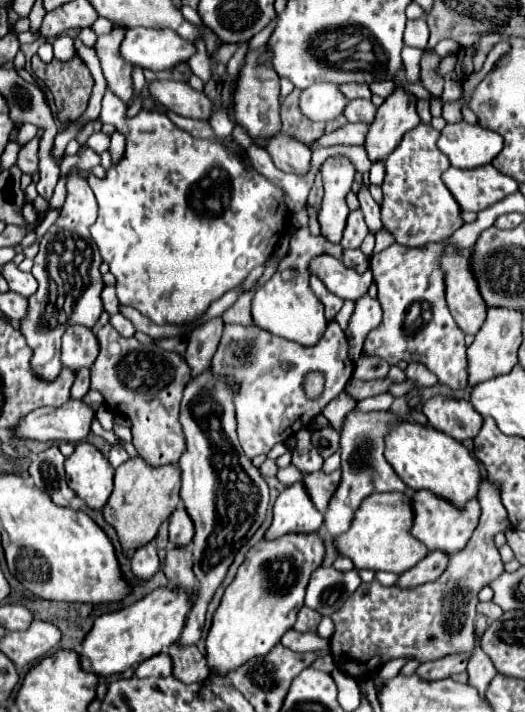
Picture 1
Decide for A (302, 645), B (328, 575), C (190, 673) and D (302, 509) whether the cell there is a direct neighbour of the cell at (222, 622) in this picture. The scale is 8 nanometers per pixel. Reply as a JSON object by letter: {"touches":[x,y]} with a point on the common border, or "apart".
{"A":{"touches":[285,633]},"B":{"touches":[308,583]},"C":{"touches":[207,665]},"D":{"touches":[291,533]}}

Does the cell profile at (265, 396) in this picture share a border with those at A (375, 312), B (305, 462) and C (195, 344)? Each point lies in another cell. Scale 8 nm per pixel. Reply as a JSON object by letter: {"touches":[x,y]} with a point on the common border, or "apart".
{"A":{"touches":[347,347]},"B":{"touches":[300,429]},"C":{"touches":[218,345]}}

